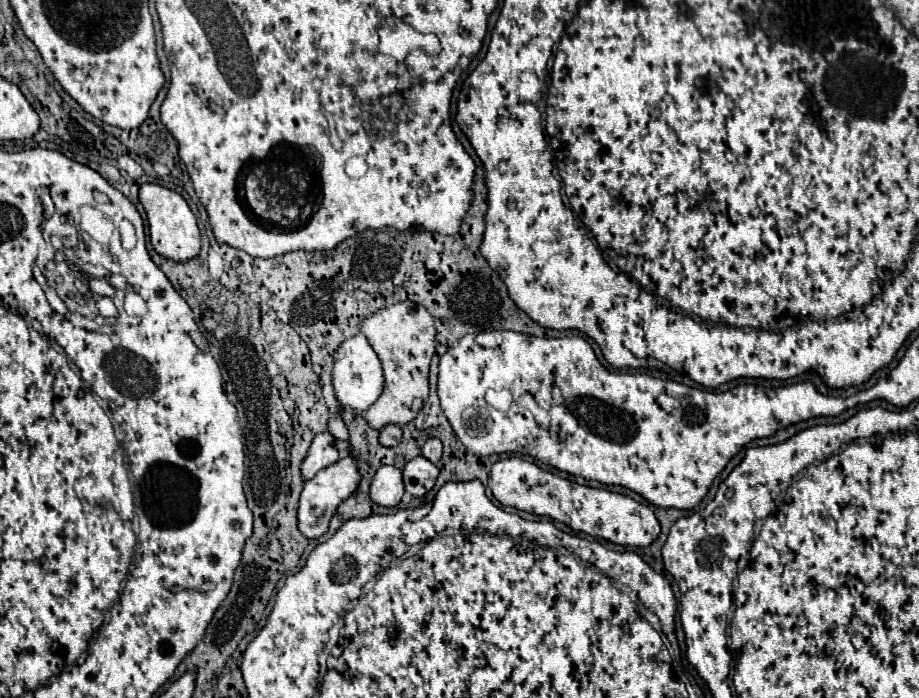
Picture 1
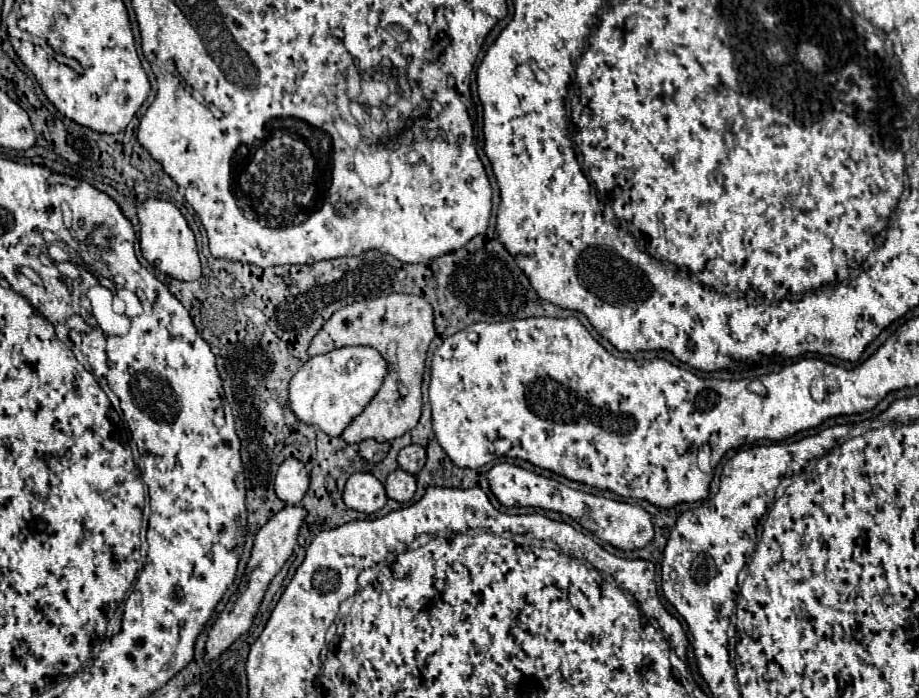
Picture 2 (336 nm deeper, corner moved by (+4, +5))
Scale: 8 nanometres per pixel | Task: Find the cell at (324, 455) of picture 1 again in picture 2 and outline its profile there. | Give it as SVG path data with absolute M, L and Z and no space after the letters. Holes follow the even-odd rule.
M285 459L275 477L275 495L287 503L297 505L309 489L309 473L297 459Z

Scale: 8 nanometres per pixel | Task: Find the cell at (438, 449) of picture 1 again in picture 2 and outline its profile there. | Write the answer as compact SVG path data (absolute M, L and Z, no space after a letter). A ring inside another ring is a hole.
M419 445L403 447L397 455L397 463L399 463L399 469L403 469L411 475L417 475L423 469L423 463L425 463L423 447L419 447Z

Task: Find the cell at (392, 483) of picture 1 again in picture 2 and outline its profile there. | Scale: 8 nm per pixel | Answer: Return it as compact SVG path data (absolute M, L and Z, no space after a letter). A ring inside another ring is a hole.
M353 473L343 489L343 501L353 511L375 513L385 505L387 495L371 473Z

